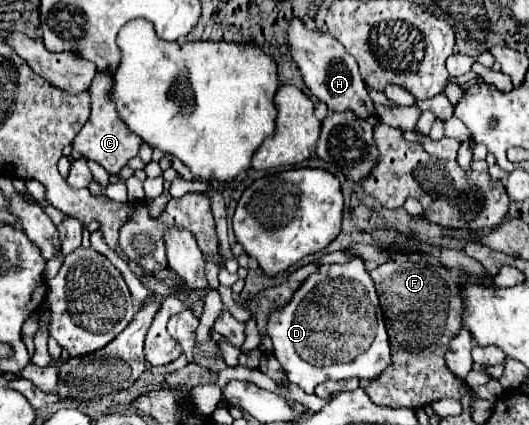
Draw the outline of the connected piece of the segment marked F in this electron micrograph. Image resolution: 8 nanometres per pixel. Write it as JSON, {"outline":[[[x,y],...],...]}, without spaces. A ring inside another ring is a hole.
{"outline":[[[404,260],[380,264],[370,270],[370,276],[376,284],[392,344],[392,366],[378,378],[360,382],[370,400],[380,406],[418,408],[442,398],[462,400],[468,396],[468,384],[444,364],[444,352],[452,336],[460,330],[464,312],[460,284],[452,278],[450,270],[442,264]]]}

